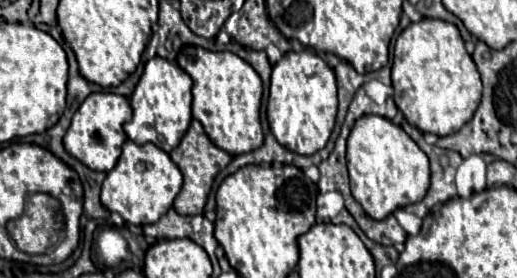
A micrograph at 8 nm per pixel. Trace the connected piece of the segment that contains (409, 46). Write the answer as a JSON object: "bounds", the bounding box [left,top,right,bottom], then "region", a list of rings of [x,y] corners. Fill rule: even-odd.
{"bounds":[391,19,481,137],"region":[[[421,19],[419,23],[411,23],[397,37],[391,79],[393,79],[393,89],[395,89],[395,95],[393,95],[395,105],[401,109],[405,119],[417,129],[421,129],[423,133],[435,133],[439,137],[459,131],[473,117],[481,101],[479,71],[471,55],[465,51],[465,43],[459,35],[459,29],[453,23],[447,23],[441,19]]]}

